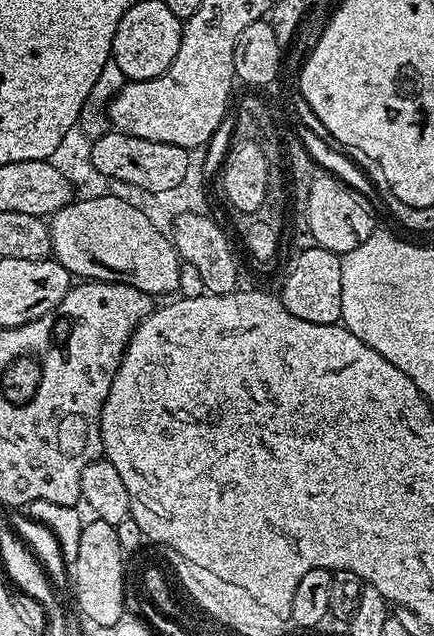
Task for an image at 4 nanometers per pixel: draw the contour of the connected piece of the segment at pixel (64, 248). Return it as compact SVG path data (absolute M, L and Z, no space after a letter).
M103 196L96 199L76 198L67 207L56 211L49 219L51 233L50 254L73 277L100 283L124 283L141 289L147 295L158 297L166 291L179 290L181 260L175 244L157 225L138 209L133 209L118 197Z

